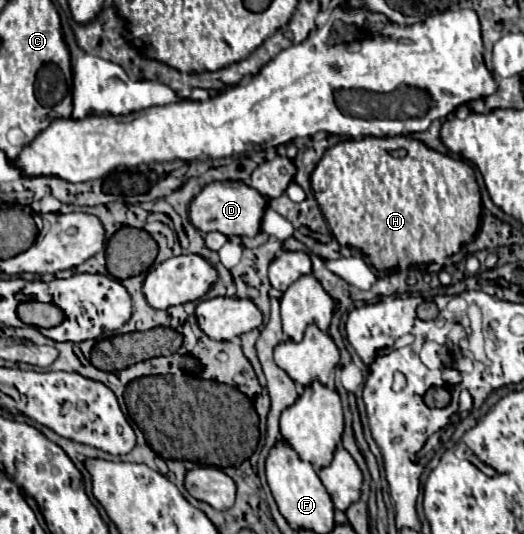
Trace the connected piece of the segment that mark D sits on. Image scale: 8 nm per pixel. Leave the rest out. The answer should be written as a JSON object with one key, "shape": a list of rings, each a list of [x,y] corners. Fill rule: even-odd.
{"shape":[[[213,181],[203,187],[203,191],[189,203],[189,219],[195,229],[201,233],[219,231],[227,237],[231,235],[247,235],[255,237],[259,233],[261,217],[265,211],[265,197],[261,197],[253,187],[241,183],[241,181]]]}

